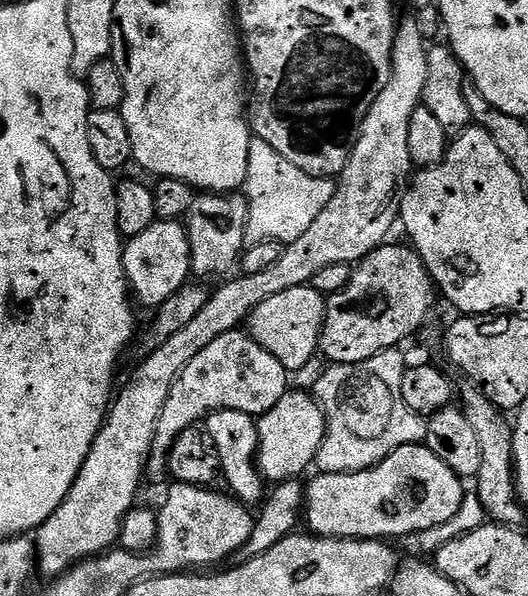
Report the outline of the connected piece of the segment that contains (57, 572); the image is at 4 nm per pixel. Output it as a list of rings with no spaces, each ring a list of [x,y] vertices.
[[[414,18],[401,19],[396,26],[390,82],[386,82],[382,94],[374,98],[374,106],[370,106],[362,122],[354,150],[336,180],[336,193],[334,198],[330,198],[330,202],[326,202],[326,210],[322,210],[322,214],[314,218],[310,230],[306,230],[302,238],[284,245],[282,258],[278,258],[274,266],[261,270],[259,274],[236,274],[233,280],[225,279],[225,284],[209,295],[202,311],[183,330],[178,330],[178,334],[173,334],[159,350],[154,350],[154,354],[143,357],[139,361],[140,365],[133,370],[132,377],[125,382],[124,389],[115,393],[108,409],[108,419],[100,428],[98,438],[94,438],[94,446],[90,446],[90,454],[86,454],[86,462],[82,462],[82,470],[78,478],[74,478],[74,486],[70,486],[70,494],[66,494],[62,506],[58,506],[58,510],[54,510],[54,514],[50,514],[50,518],[46,518],[44,525],[34,533],[39,575],[41,572],[47,578],[60,576],[63,572],[69,572],[81,560],[104,555],[119,541],[122,522],[131,508],[137,505],[136,495],[140,492],[140,479],[145,479],[148,457],[152,454],[158,414],[162,414],[162,406],[166,406],[166,398],[170,398],[172,383],[178,378],[178,374],[182,374],[182,370],[186,370],[186,366],[190,366],[190,362],[194,362],[194,358],[198,358],[198,354],[202,354],[202,350],[206,350],[206,346],[210,346],[210,342],[222,338],[222,334],[237,331],[251,312],[262,306],[262,302],[274,298],[274,294],[311,285],[318,270],[326,270],[326,266],[355,266],[391,237],[388,235],[391,234],[392,227],[397,227],[398,224],[402,193],[407,189],[414,172],[409,145],[410,118],[414,115],[414,110],[421,107],[424,99],[426,78],[430,74],[430,66],[426,66],[428,50],[429,45],[422,38],[422,30],[418,30],[418,22]]]

